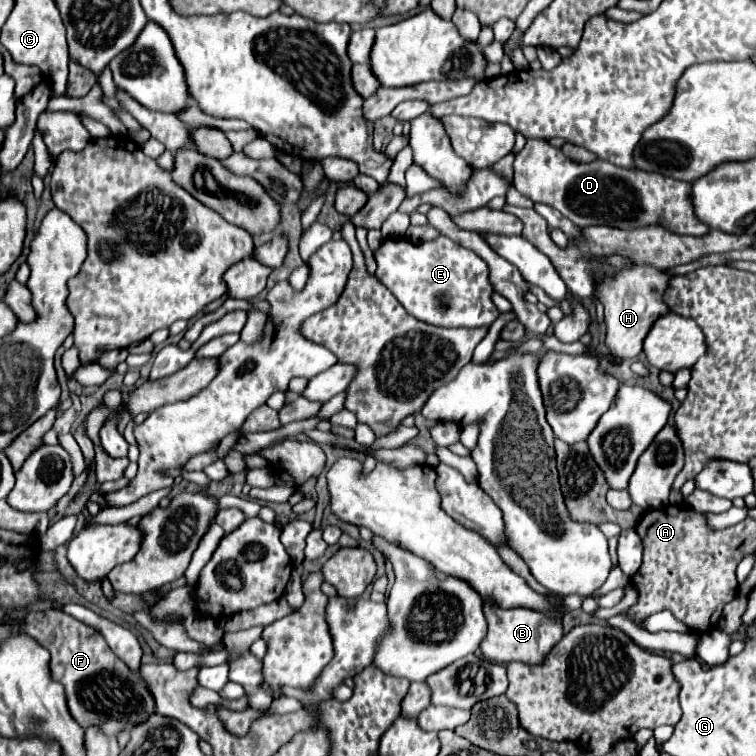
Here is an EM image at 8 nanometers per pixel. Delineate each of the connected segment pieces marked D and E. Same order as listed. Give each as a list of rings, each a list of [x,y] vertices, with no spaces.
[[[528,139],[524,149],[516,155],[514,185],[532,201],[558,209],[580,229],[590,225],[620,229],[660,225],[676,235],[704,235],[708,231],[708,225],[694,217],[690,183],[660,173],[618,167],[608,161],[574,163],[546,139]]]
[[[444,235],[426,243],[384,239],[374,251],[374,259],[378,263],[376,277],[418,321],[436,327],[490,327],[500,317],[492,303],[494,291],[486,261]]]

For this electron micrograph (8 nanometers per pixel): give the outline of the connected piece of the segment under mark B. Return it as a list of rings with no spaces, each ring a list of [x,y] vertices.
[[[484,603],[484,615],[488,621],[488,635],[484,637],[480,651],[484,661],[508,665],[512,661],[520,661],[524,665],[540,665],[548,657],[550,649],[564,637],[562,625],[558,621],[548,621],[542,613],[530,609],[496,609],[496,605]]]

